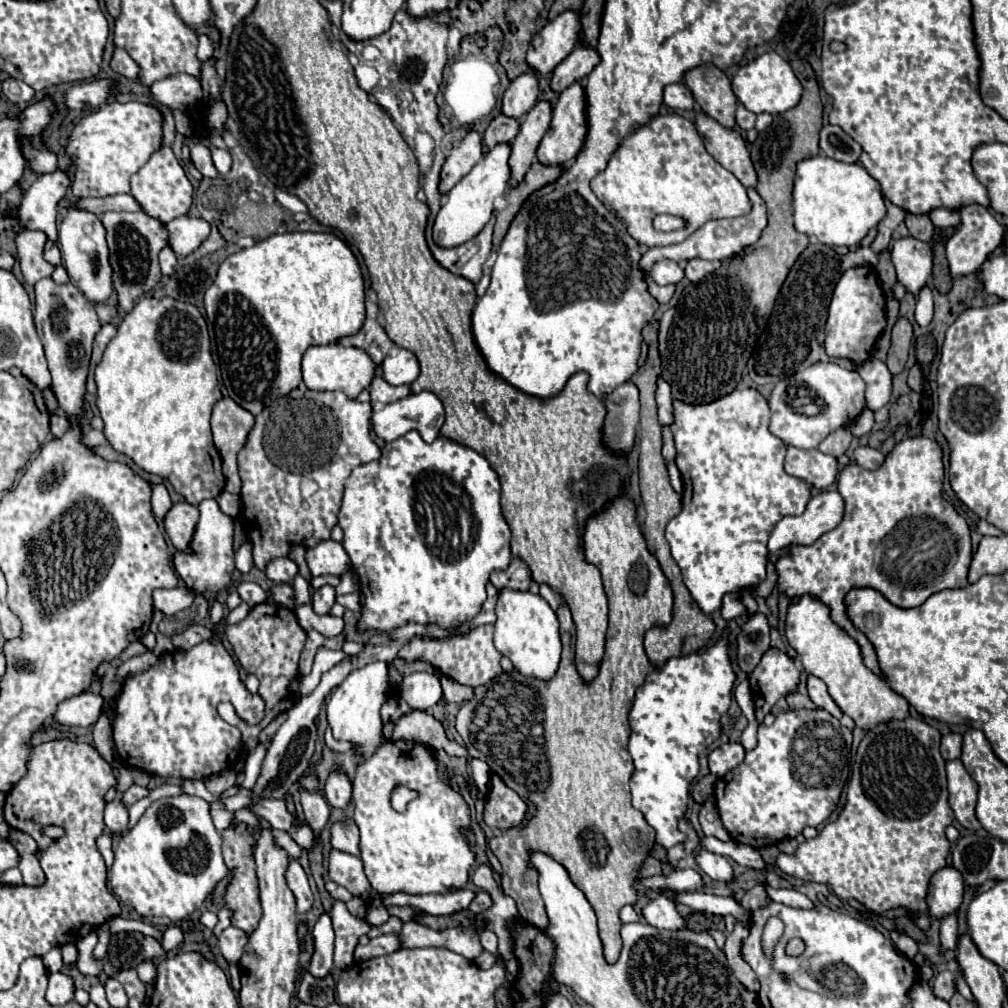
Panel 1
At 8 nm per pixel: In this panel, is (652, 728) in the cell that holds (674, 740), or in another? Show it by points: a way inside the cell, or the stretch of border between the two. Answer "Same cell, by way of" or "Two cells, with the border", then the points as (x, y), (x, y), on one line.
Same cell, by way of (664, 746)

